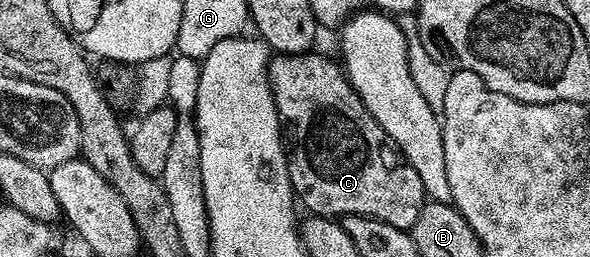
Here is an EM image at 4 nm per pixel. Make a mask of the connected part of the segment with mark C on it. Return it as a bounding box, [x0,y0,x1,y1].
[267,50,425,229]

